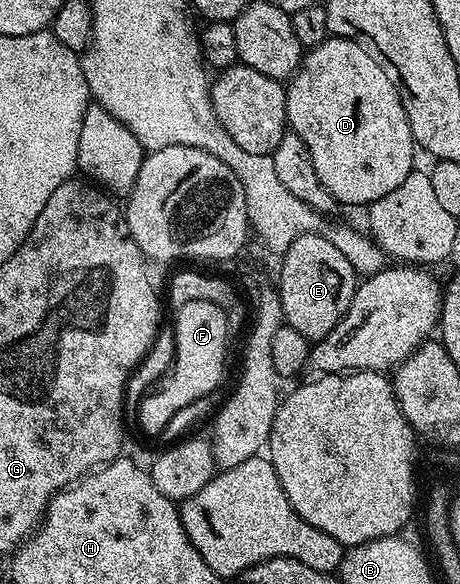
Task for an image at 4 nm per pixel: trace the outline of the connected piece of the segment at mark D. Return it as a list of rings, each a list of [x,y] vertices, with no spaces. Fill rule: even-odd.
[[[328,35],[321,46],[306,49],[303,61],[294,76],[286,81],[285,87],[290,131],[297,133],[301,142],[309,146],[309,158],[313,158],[313,170],[317,170],[321,186],[325,186],[340,205],[371,205],[391,190],[396,190],[416,167],[417,145],[405,106],[385,70],[381,70],[381,66],[377,66],[377,62],[373,62],[357,42],[343,36]]]

